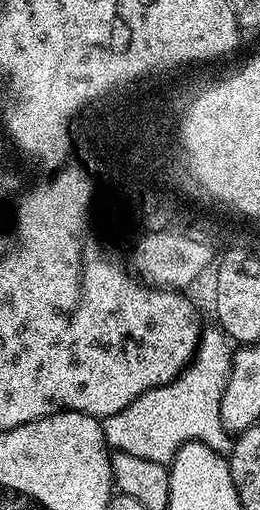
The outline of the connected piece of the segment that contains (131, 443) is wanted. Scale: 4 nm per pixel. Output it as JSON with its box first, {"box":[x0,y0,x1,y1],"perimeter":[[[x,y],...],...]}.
{"box":[103,325,233,463],"perimeter":[[[219,325],[205,329],[200,347],[180,377],[158,388],[150,388],[120,412],[103,419],[104,438],[113,451],[130,452],[146,460],[171,463],[178,448],[187,442],[201,442],[214,452],[227,456],[232,450],[233,435],[222,424],[222,394],[228,383],[233,343]]]}

